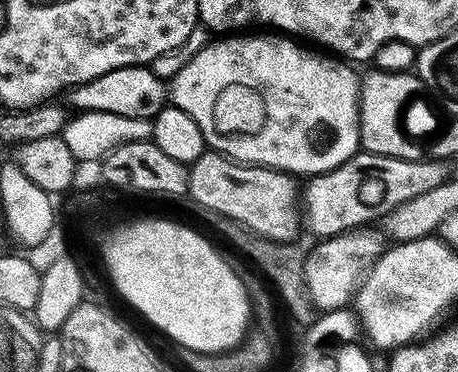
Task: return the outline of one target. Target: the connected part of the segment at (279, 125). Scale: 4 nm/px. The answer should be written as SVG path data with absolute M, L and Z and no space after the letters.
M227 34L222 38L215 38L207 42L199 52L190 55L187 64L177 68L175 76L170 78L171 100L176 108L185 110L197 126L201 126L201 134L205 138L207 148L239 161L240 164L260 164L263 168L276 168L282 172L289 172L296 178L310 178L328 172L347 161L360 149L359 143L359 86L361 78L342 59L329 54L310 52L298 39L287 34L267 34L271 36L251 36L255 34Z

